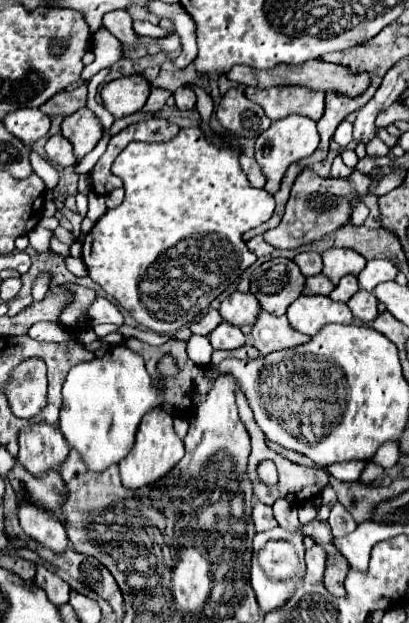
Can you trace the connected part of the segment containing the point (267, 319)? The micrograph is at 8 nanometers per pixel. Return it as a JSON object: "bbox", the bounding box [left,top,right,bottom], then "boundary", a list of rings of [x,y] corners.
{"bbox":[251,311,311,355],"boundary":[[[261,311],[257,323],[253,325],[251,337],[253,337],[253,345],[259,349],[261,355],[281,351],[281,349],[291,349],[291,347],[303,345],[311,339],[311,337],[295,331],[289,325],[285,315],[275,317],[267,311]]]}

